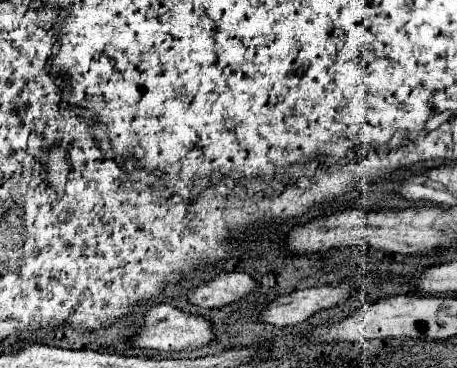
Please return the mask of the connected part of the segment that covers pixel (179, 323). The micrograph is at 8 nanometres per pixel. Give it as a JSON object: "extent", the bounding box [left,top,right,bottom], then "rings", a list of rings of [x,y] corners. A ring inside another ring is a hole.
{"extent":[133,304,215,352],"rings":[[[159,304],[151,306],[151,310],[145,316],[145,326],[143,332],[133,338],[133,342],[141,348],[153,348],[153,350],[169,350],[169,352],[179,352],[179,350],[197,350],[203,348],[211,342],[215,342],[215,330],[213,324],[197,314],[185,314],[177,310],[171,304]]]}

